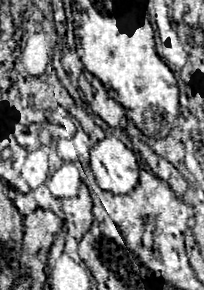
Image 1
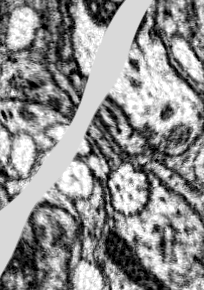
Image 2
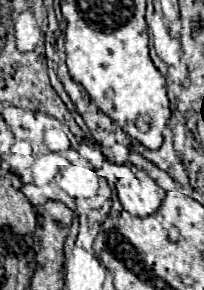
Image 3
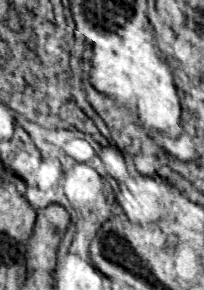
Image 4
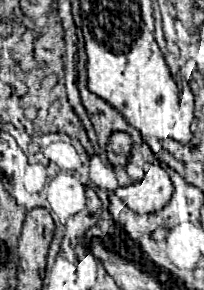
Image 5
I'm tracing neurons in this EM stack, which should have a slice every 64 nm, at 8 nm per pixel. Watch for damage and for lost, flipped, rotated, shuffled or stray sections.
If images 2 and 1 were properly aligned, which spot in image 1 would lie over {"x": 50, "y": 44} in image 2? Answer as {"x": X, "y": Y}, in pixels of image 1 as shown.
{"x": 57, "y": 42}

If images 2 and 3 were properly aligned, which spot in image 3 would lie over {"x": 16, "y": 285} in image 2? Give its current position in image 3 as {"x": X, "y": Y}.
{"x": 18, "y": 272}

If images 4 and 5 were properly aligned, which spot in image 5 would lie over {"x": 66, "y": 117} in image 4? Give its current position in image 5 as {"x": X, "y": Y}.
{"x": 54, "y": 118}

